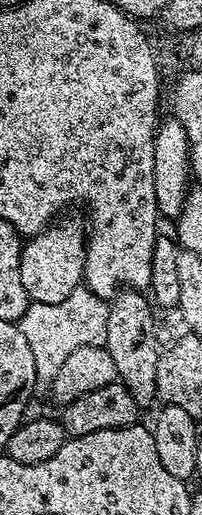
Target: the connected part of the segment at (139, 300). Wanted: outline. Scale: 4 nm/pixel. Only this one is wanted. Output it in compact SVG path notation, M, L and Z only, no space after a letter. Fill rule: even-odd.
M121 290L108 306L106 339L104 346L114 362L117 380L127 387L140 408L146 409L157 400L157 371L160 362L160 346L156 343L156 331L149 298L141 290Z

